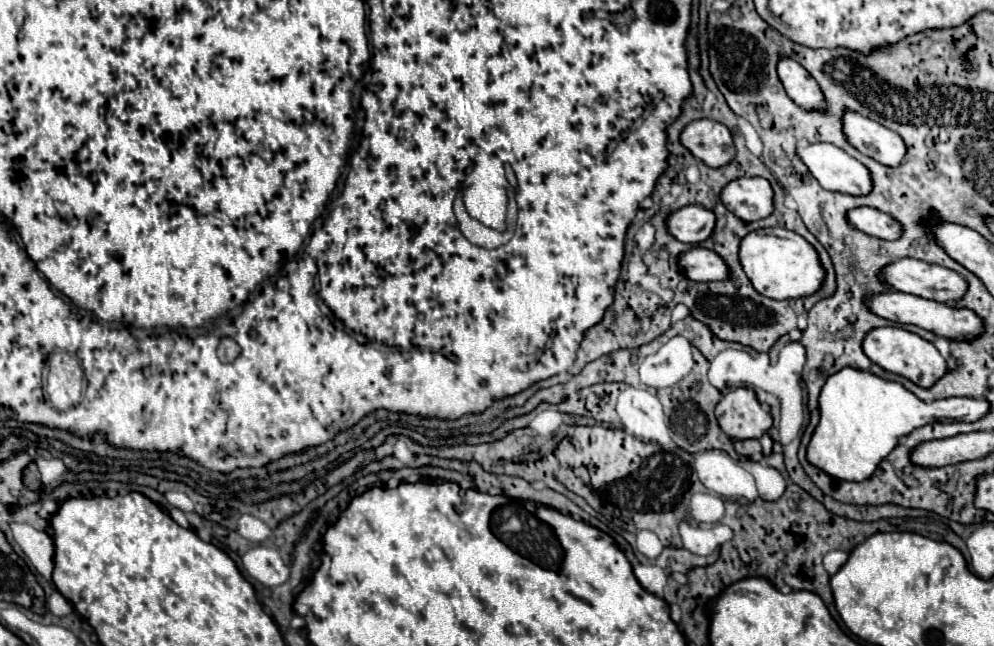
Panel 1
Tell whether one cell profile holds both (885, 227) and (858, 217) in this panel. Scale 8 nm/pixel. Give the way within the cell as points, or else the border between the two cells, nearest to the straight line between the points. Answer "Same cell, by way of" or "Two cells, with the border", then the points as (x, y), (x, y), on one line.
Same cell, by way of (872, 220)

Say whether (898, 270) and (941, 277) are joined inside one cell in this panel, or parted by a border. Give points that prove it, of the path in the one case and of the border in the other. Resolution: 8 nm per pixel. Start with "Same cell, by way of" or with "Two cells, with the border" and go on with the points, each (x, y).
Same cell, by way of (925, 277)

